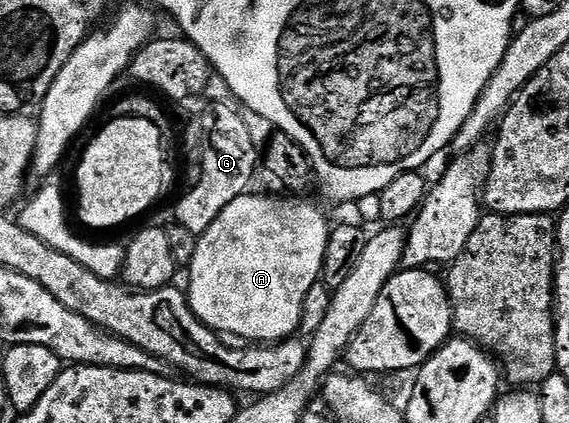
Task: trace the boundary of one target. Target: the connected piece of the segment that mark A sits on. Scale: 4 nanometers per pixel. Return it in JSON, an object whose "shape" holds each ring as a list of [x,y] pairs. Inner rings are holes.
{"shape":[[[247,192],[242,194],[236,200],[232,200],[232,204],[228,204],[228,208],[224,208],[224,212],[220,212],[220,216],[217,220],[212,224],[212,228],[208,228],[208,232],[204,232],[198,239],[198,247],[196,248],[196,252],[192,256],[192,260],[190,261],[188,267],[188,273],[190,273],[190,290],[188,289],[188,301],[190,304],[190,310],[194,315],[196,315],[202,323],[209,330],[217,332],[222,336],[229,336],[234,340],[245,340],[250,344],[273,344],[276,342],[281,342],[283,338],[289,338],[291,335],[295,333],[301,327],[302,324],[302,305],[304,304],[304,300],[308,296],[308,292],[312,288],[312,284],[316,284],[322,277],[322,261],[324,260],[324,252],[326,251],[326,245],[328,244],[328,240],[330,239],[330,231],[331,227],[329,225],[326,226],[326,218],[321,214],[320,211],[317,210],[316,207],[313,206],[310,202],[302,202],[306,200],[299,200],[294,196],[282,196],[286,198],[262,198],[258,199],[254,192]]]}

